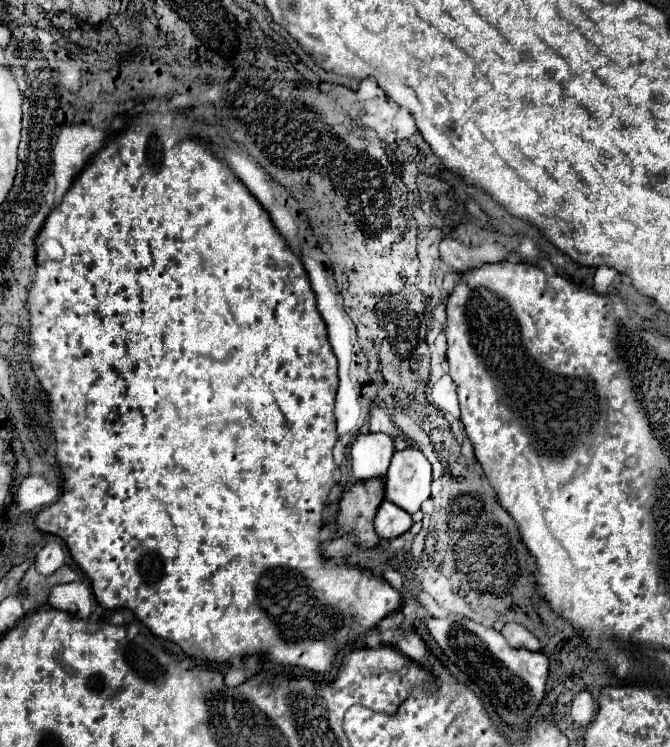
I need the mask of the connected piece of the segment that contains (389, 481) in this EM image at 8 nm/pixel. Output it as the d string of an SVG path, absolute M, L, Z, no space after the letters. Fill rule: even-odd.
M418 449L396 451L386 473L384 495L412 515L420 509L422 501L428 499L430 483L430 463Z

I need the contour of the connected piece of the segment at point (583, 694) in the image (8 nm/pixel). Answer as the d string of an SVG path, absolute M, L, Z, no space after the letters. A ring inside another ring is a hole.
M580 691L576 693L574 701L572 701L572 709L570 709L570 717L576 725L580 727L588 727L594 719L596 707L594 707L594 699L588 691Z

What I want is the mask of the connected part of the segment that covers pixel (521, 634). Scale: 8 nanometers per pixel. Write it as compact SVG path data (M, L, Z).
M518 623L504 625L502 635L508 641L508 645L512 645L512 647L522 647L522 649L528 649L528 651L542 651L538 639Z

